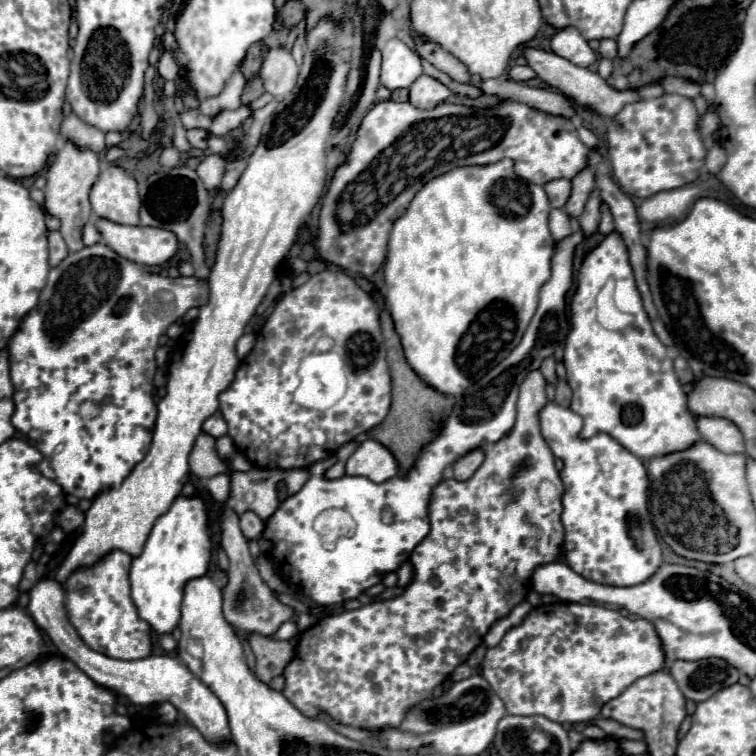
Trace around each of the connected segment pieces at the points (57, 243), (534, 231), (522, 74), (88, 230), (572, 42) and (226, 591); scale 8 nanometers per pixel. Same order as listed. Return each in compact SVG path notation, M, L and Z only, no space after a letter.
M60 231L48 233L48 249L50 249L50 265L52 267L56 267L68 255L68 249L66 249L66 243L64 243L64 237L60 235Z
M502 159L490 165L476 165L476 167L456 167L444 175L438 175L436 179L428 181L412 199L410 207L402 217L394 221L390 241L388 241L388 257L384 263L384 281L386 281L386 303L392 313L396 331L402 339L404 355L410 367L436 391L446 395L460 395L466 387L476 383L480 377L484 377L492 367L496 367L522 339L532 315L536 313L538 299L540 299L540 287L550 279L550 263L554 255L554 241L548 229L548 217L550 217L550 201L546 191L540 185L528 185L514 173L512 159Z
M516 65L516 67L510 67L508 69L508 77L510 79L514 79L514 81L528 81L528 79L532 79L532 77L536 77L536 73L530 69L530 67L520 67L520 65Z
M90 219L90 221L84 225L84 229L82 229L82 241L84 241L86 247L96 245L96 243L100 241L100 233L98 233L98 229L96 229L96 225L94 225L94 219Z
M574 25L558 29L550 41L550 47L556 55L560 55L580 67L590 67L596 61L596 53L592 51L588 41L580 35L578 27L574 27Z
M232 511L226 515L220 523L220 545L226 551L230 559L230 569L228 569L228 585L222 589L224 595L224 617L226 621L236 629L238 635L248 635L248 633L260 633L264 637L272 635L284 621L290 621L294 617L294 609L290 605L284 605L276 599L272 589L262 581L250 549L248 541L244 539L240 525L238 525L238 515Z

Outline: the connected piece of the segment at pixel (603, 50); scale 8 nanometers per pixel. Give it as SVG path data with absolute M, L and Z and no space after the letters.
M602 39L602 41L600 41L600 47L598 47L598 53L600 53L602 57L614 59L616 53L618 53L618 49L616 49L616 41L614 41L614 39Z

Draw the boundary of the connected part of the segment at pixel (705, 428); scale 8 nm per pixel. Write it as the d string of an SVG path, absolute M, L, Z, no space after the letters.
M698 417L696 425L702 439L712 443L716 449L724 453L744 453L742 433L732 421L720 417Z

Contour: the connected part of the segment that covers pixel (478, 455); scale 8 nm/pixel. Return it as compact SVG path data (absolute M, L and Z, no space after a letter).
M480 449L470 451L466 457L458 459L458 461L452 465L452 477L454 477L456 481L468 481L468 479L474 475L474 471L480 467L482 461L484 461L484 453L482 453Z

